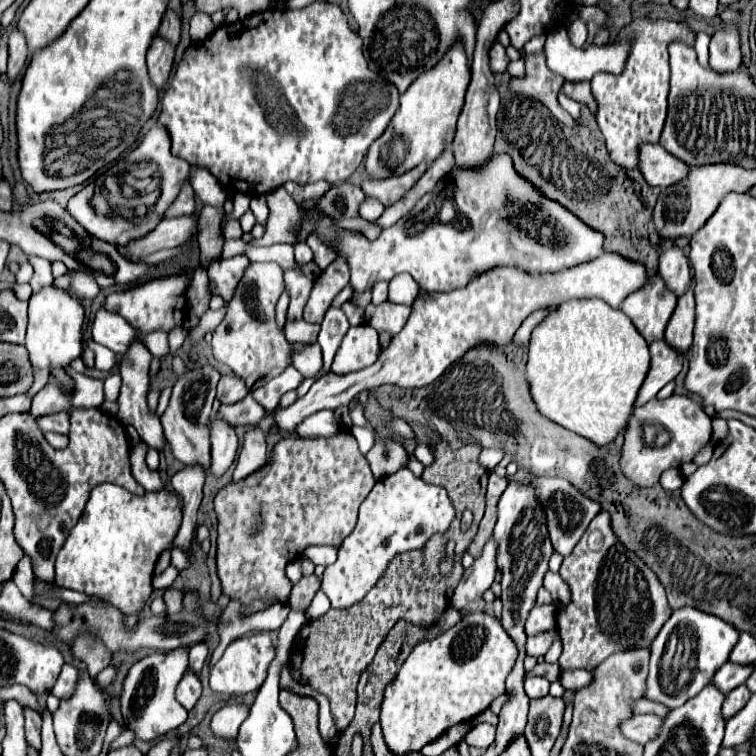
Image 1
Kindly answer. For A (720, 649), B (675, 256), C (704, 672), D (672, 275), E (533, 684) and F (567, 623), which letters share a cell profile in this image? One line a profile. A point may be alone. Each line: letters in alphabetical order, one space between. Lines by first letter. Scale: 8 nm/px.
A C
B D
E
F

